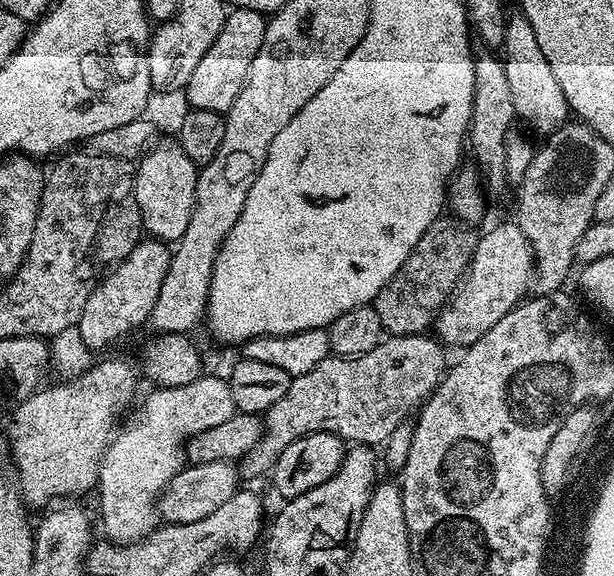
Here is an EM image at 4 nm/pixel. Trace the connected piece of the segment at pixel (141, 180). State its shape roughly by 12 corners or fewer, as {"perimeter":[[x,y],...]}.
{"perimeter":[[178,143],[134,169],[143,232],[175,243],[190,223],[198,166]]}

